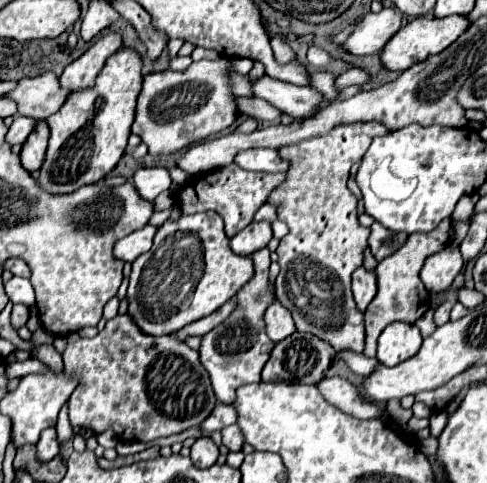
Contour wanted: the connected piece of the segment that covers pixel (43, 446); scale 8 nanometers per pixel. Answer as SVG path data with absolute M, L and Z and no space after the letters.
M48 428L42 432L38 444L36 444L36 458L38 462L50 462L52 458L58 456L60 452L60 444L58 444L58 438L56 438L56 428Z

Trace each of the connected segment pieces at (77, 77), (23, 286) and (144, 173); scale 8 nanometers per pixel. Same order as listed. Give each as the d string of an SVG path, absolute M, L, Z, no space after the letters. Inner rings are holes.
M108 32L100 36L78 60L66 66L66 70L60 76L60 84L70 88L72 92L94 86L94 80L102 70L104 62L108 60L108 56L120 48L122 48L122 36L118 32Z
M12 276L8 282L4 282L4 292L6 296L14 302L14 304L26 304L26 306L34 306L34 290L30 280L26 278L18 278Z
M154 166L154 168L140 168L136 170L136 174L132 176L132 182L140 194L140 198L144 200L154 200L160 192L168 190L172 180L168 176L168 170L166 168L160 168L160 166Z

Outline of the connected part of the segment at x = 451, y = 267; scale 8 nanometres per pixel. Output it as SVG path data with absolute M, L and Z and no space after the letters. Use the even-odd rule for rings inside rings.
M446 246L442 252L430 256L420 272L420 278L430 294L446 290L458 276L464 260L458 246Z

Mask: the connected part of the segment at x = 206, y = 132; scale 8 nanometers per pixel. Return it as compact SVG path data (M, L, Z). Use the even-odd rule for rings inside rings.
M218 58L214 62L192 62L184 72L166 70L144 76L132 134L138 134L142 138L152 156L164 156L174 154L196 140L204 140L230 128L238 118L236 96L228 80L230 72L232 70L228 60Z

